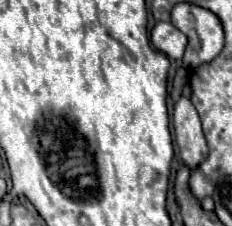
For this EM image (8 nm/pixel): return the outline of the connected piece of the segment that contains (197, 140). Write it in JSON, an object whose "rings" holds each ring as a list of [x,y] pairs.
{"rings":[[[180,97],[172,115],[174,137],[180,147],[180,157],[188,167],[196,167],[208,155],[208,145],[202,133],[202,123],[196,107],[188,97]]]}

